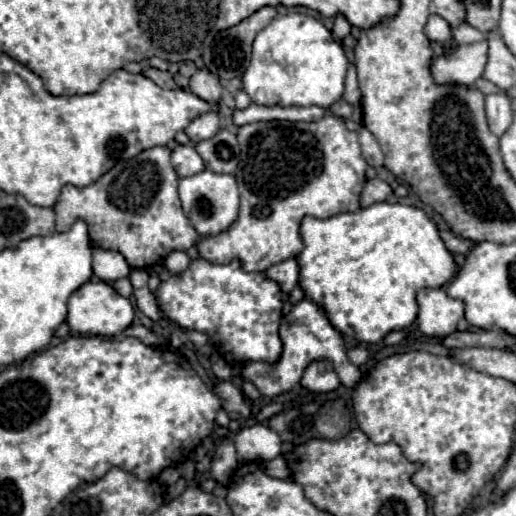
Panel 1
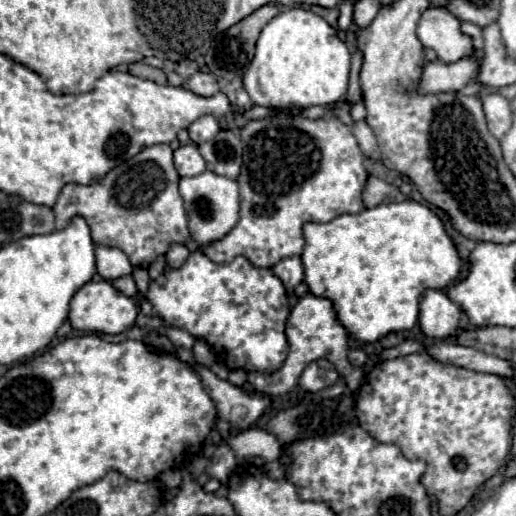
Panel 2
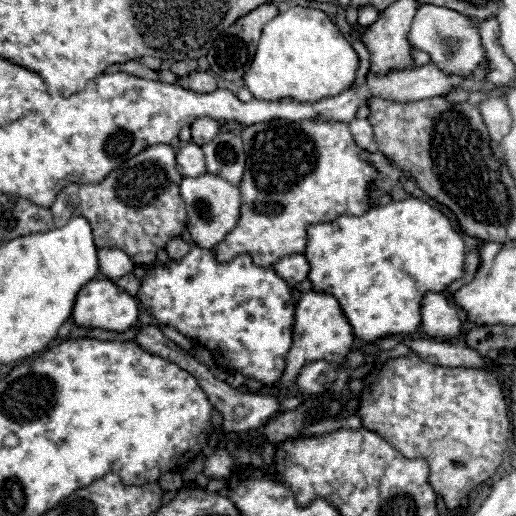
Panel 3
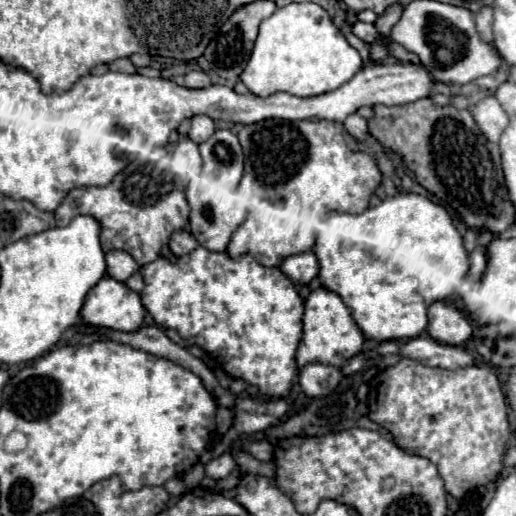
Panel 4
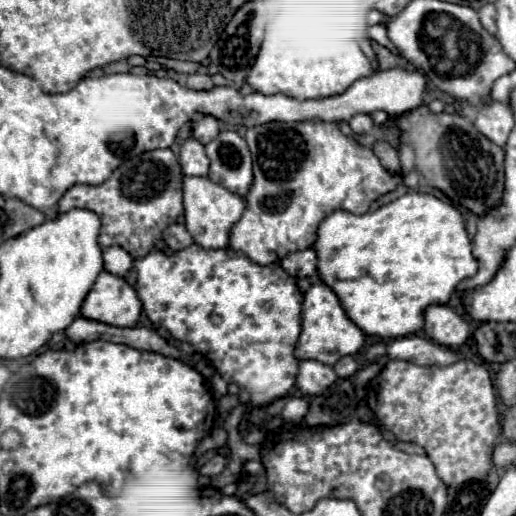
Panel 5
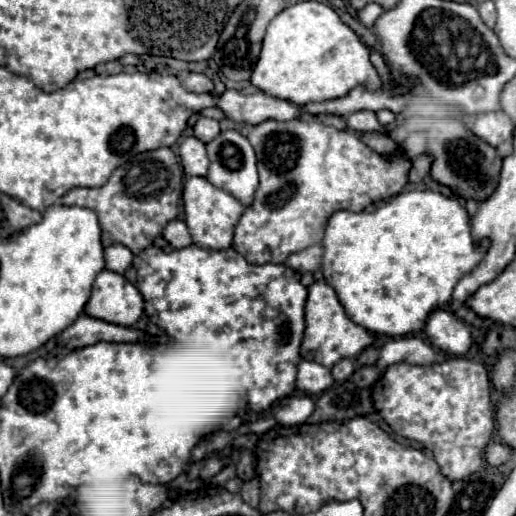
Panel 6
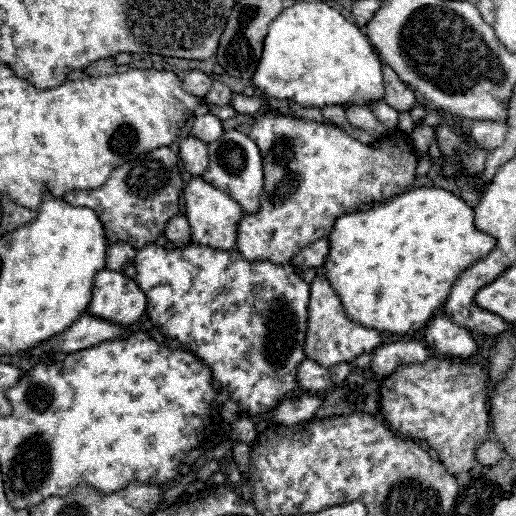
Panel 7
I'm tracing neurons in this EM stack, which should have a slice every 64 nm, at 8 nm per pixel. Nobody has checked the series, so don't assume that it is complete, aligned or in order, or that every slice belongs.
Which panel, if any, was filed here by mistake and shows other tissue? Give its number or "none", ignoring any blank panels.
none

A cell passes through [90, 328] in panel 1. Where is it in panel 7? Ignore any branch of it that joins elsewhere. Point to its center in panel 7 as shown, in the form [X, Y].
[116, 298]

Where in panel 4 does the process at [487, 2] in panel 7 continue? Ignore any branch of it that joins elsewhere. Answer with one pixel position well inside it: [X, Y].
[484, 20]

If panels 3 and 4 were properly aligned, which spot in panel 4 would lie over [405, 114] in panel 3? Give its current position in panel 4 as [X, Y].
[400, 112]

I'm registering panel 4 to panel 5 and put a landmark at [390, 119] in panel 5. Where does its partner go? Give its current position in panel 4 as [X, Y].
[385, 117]

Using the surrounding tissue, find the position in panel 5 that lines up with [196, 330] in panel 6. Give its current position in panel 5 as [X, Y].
[196, 330]

